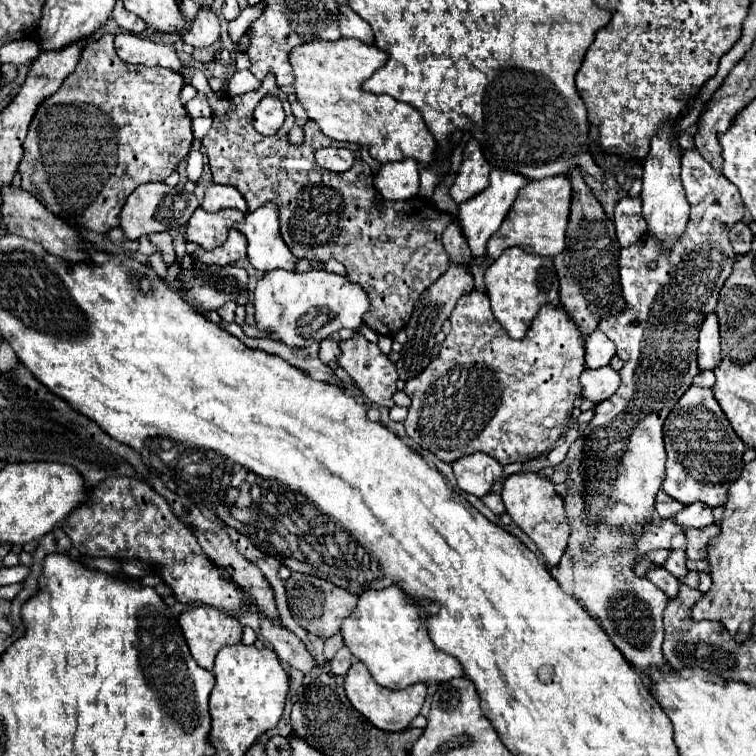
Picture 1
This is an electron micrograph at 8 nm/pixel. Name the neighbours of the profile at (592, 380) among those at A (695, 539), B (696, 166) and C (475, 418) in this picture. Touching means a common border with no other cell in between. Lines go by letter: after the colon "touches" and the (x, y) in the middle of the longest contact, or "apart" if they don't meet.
A: apart
B: touches (615, 392)
C: touches (581, 382)

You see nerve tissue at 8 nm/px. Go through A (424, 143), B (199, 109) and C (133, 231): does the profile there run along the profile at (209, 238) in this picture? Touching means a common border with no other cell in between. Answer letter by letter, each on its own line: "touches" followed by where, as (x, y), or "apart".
A: apart
B: apart
C: touches (190, 216)

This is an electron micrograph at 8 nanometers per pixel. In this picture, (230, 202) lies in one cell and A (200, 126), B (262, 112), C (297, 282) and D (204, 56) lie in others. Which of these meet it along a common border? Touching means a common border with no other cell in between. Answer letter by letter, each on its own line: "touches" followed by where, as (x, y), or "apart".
A: apart
B: apart
C: apart
D: apart

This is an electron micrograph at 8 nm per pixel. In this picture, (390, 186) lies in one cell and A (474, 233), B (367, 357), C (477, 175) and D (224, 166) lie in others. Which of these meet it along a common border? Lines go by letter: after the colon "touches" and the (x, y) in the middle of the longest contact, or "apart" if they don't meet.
A: apart
B: apart
C: apart
D: touches (399, 200)

